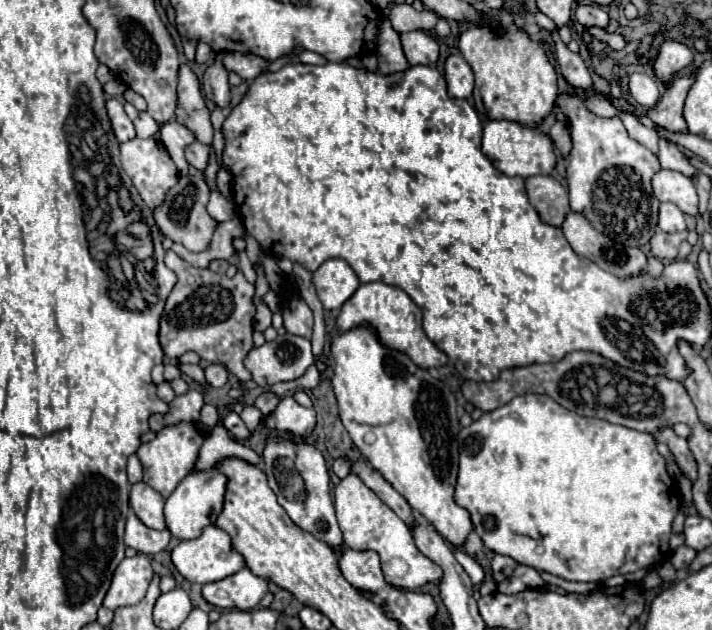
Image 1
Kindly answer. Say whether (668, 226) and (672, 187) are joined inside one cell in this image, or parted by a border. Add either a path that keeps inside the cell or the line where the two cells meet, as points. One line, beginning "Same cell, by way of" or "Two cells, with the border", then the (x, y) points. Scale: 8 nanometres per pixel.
Two cells, with the border (660, 202), (674, 203), (687, 216)

